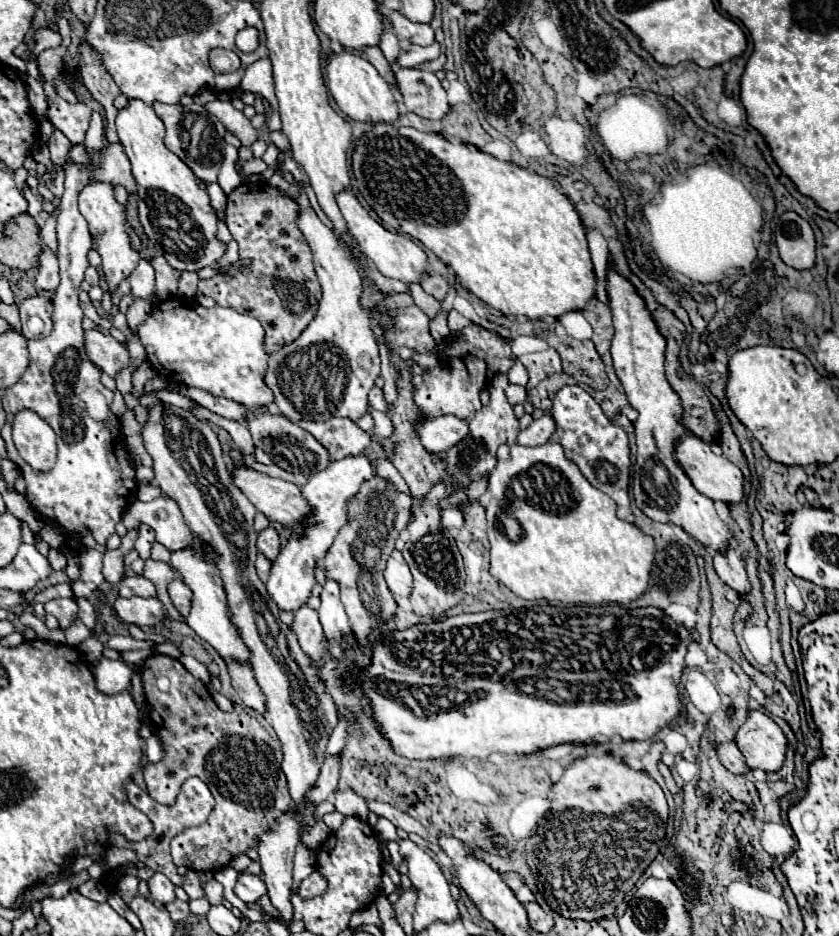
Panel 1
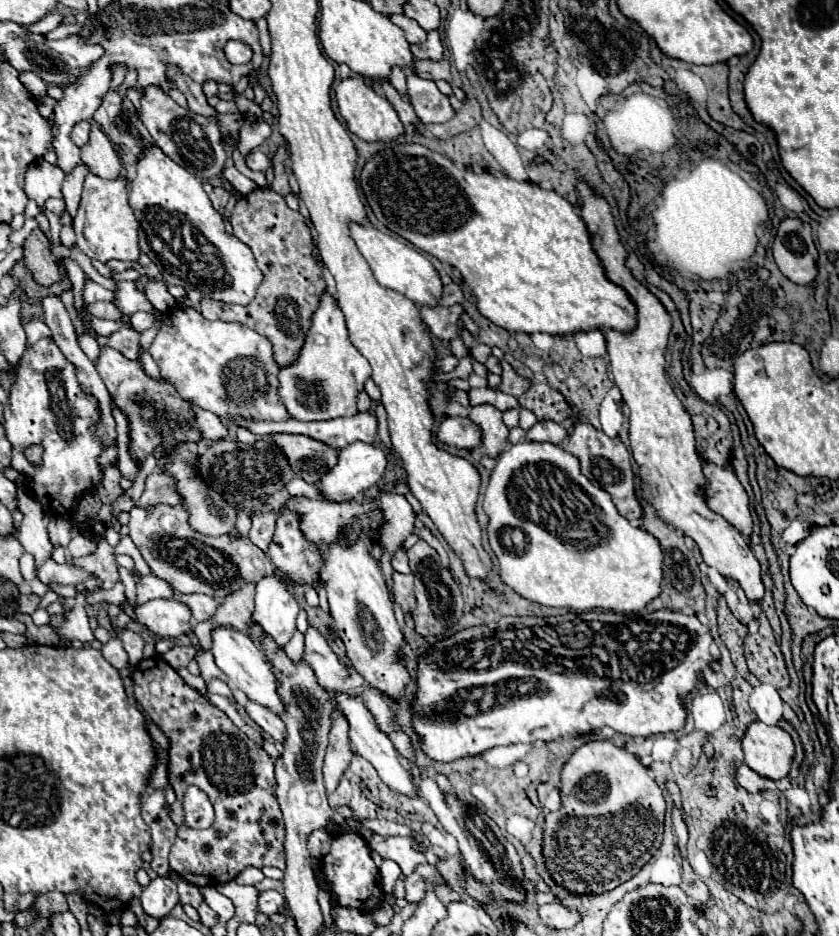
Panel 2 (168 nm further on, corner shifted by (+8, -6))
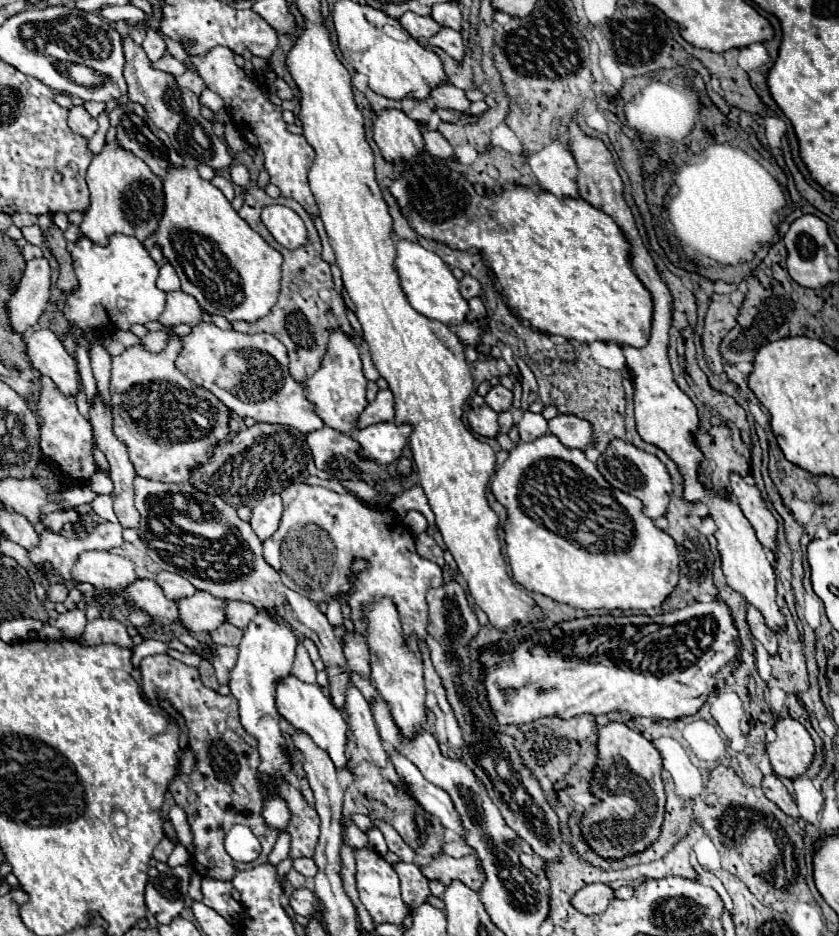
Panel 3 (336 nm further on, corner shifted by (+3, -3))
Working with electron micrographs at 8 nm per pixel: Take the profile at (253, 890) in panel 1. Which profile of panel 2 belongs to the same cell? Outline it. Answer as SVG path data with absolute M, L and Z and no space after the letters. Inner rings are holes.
M264 890L258 894L258 914L274 914L284 904L284 896L276 890Z

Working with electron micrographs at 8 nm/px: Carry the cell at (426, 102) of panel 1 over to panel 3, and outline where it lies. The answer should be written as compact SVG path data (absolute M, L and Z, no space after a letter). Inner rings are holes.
M451 83L435 87L431 101L437 107L449 107L449 109L455 109L455 111L465 111L465 113L469 111L469 105L471 105L471 101L465 97L465 91L453 87Z

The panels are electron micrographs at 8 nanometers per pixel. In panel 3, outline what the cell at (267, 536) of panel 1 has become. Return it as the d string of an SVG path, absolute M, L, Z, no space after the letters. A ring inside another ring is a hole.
M277 493L265 495L253 507L253 515L251 515L249 523L261 541L269 539L277 531L279 521L281 521L281 513L283 513L283 507L281 507L281 497Z

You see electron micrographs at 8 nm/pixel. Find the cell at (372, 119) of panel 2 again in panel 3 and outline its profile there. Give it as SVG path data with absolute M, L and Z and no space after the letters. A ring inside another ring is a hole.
M385 109L375 117L373 139L387 163L405 163L425 151L419 125L397 109Z

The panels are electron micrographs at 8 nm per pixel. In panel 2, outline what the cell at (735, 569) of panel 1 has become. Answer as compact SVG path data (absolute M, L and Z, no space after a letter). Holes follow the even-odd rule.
M726 578L726 586L728 586L728 590L724 592L724 598L728 602L728 608L740 622L748 624L748 620L752 620L754 614L752 614L752 608L750 608L750 602L748 602L744 590L738 586L738 582L732 582L732 578Z

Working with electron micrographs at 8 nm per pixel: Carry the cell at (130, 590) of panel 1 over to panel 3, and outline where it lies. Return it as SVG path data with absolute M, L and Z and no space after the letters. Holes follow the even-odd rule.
M159 571L157 577L155 577L155 581L163 587L165 595L167 595L169 599L175 599L175 601L177 601L177 599L183 599L183 597L191 597L191 595L197 593L197 589L195 589L185 577L181 577L181 575L177 575L177 573Z

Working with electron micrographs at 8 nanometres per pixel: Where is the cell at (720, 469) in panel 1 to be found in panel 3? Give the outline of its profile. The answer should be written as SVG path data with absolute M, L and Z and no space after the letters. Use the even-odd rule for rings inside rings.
M731 475L731 485L729 485L731 495L739 501L739 507L743 515L751 521L757 539L765 549L775 551L777 549L777 529L779 521L773 517L773 513L765 507L765 501L761 499L761 493L755 485L745 483L741 475Z

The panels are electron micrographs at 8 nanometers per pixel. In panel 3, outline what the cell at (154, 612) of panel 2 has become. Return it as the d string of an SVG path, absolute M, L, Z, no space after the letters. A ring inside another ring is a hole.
M199 591L193 597L179 599L179 619L189 631L213 631L223 625L225 619L225 599L213 597L207 591Z

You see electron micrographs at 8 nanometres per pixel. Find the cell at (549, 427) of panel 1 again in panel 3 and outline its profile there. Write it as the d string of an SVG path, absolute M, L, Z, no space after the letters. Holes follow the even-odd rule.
M559 415L551 419L549 433L559 437L559 441L569 449L585 449L587 445L593 445L591 423L575 415Z

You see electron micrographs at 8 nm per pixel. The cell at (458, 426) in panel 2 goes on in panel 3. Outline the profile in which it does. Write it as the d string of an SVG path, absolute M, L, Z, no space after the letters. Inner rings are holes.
M489 405L473 409L469 413L469 425L477 435L483 435L483 437L495 437L499 433L497 413Z

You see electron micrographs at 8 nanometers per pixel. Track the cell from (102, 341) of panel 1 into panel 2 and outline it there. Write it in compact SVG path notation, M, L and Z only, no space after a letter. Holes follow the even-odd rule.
M100 346L96 370L102 382L106 384L112 400L130 420L130 436L132 436L130 448L140 462L144 462L148 454L154 454L154 448L160 440L166 444L166 450L170 450L174 444L184 440L192 440L192 442L202 440L202 436L190 426L190 418L192 418L190 404L176 394L170 382L148 378L138 360L128 360L118 350L110 346Z

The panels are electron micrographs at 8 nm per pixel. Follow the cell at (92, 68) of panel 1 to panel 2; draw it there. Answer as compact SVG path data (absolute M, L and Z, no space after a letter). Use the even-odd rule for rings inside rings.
M104 96L94 122L100 124L126 166L134 166L140 150L154 144L144 124L132 116L132 110L122 108L120 96Z

